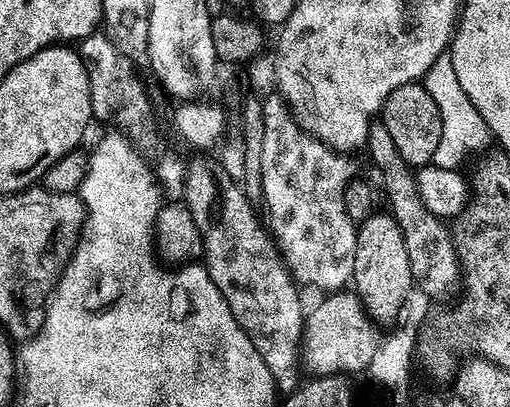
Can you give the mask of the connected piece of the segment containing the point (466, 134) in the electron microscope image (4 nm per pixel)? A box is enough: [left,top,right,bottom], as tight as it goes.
[421,53,493,170]

